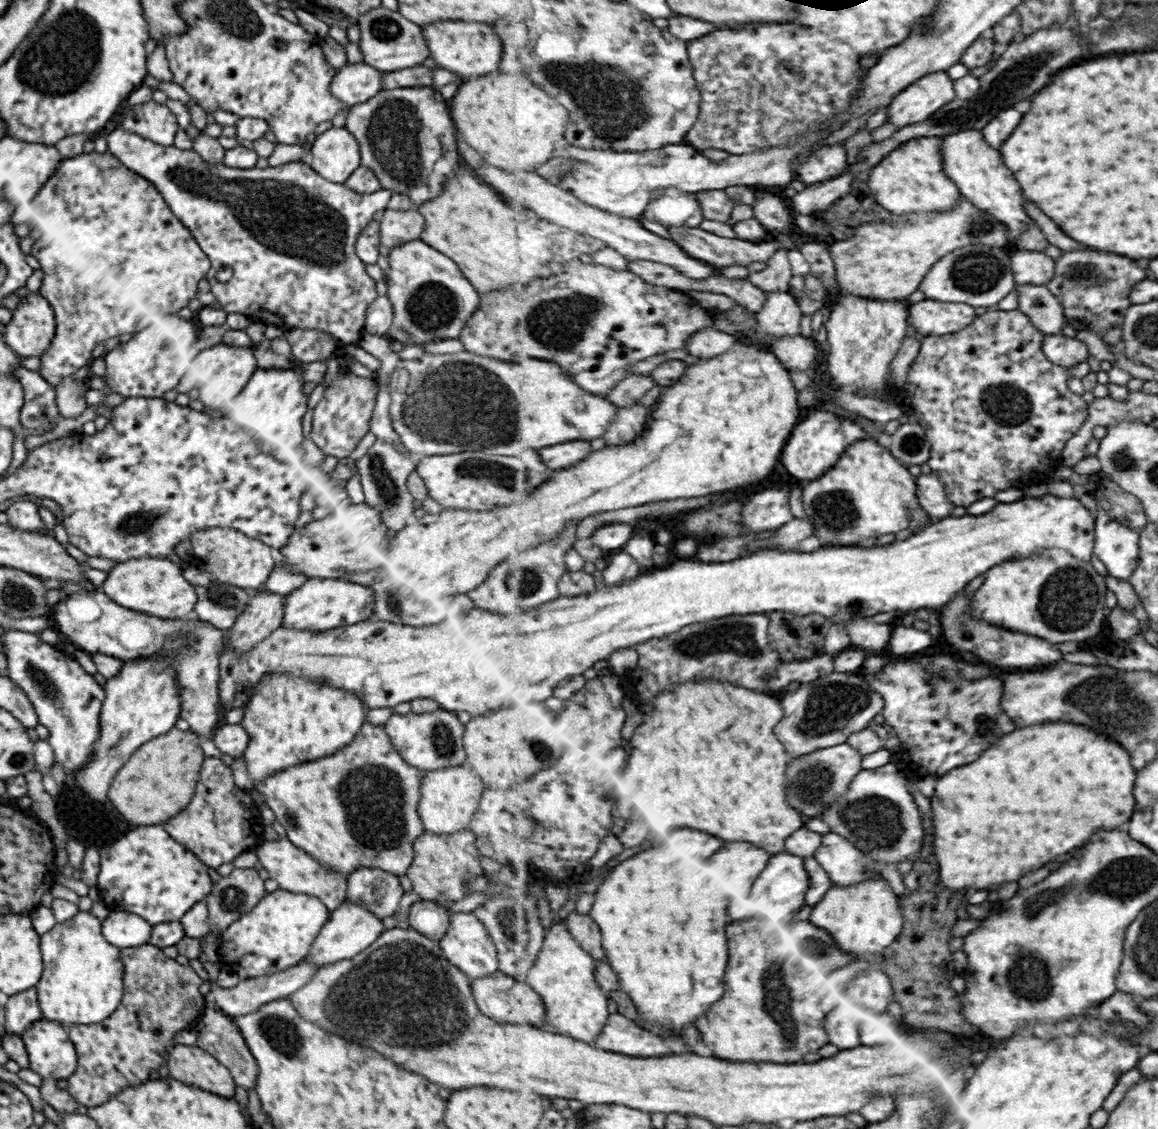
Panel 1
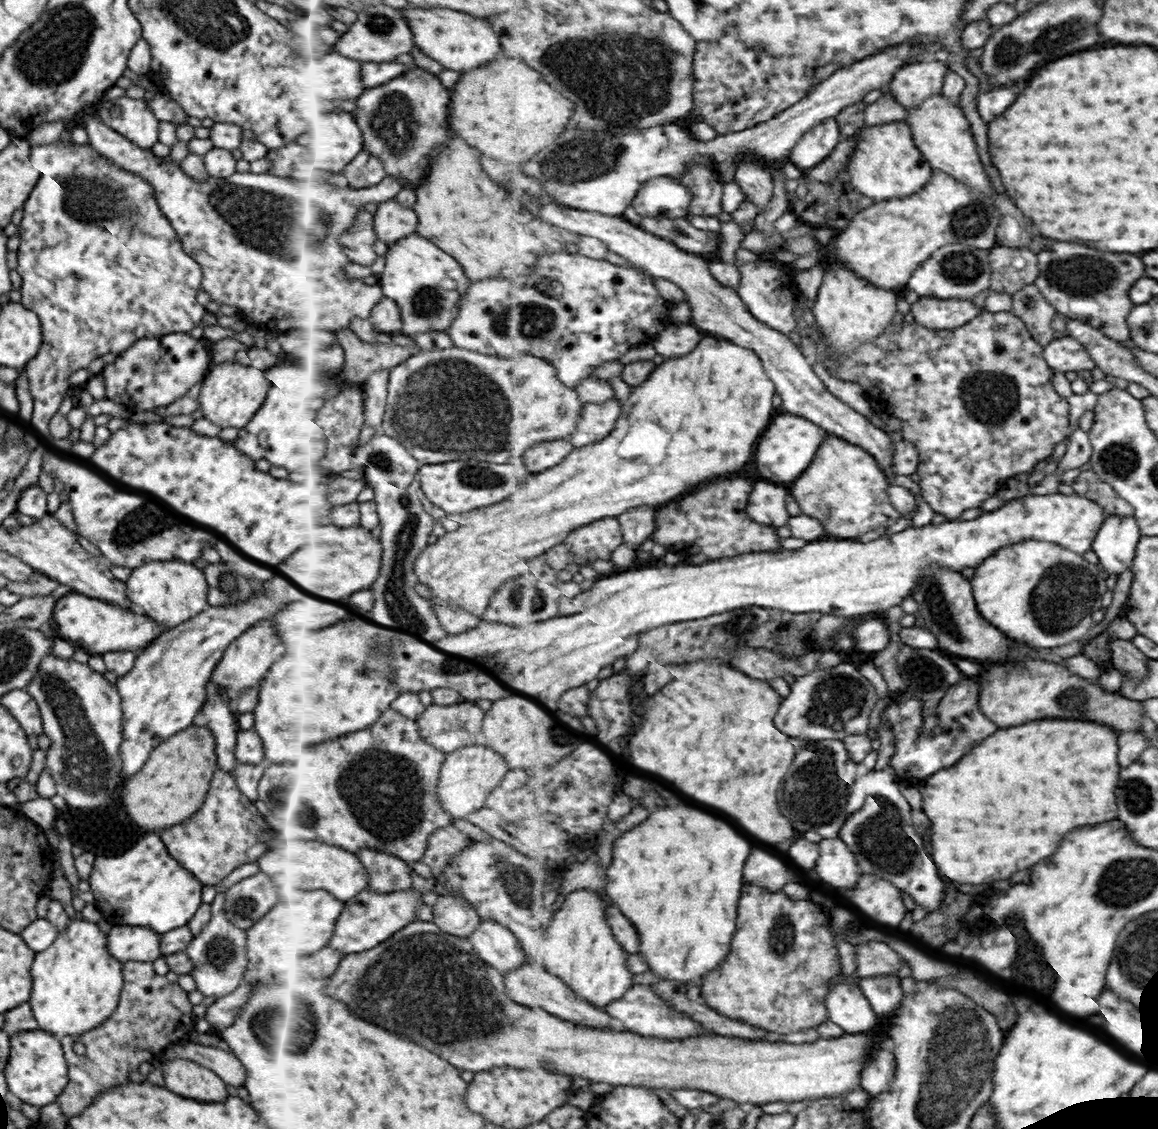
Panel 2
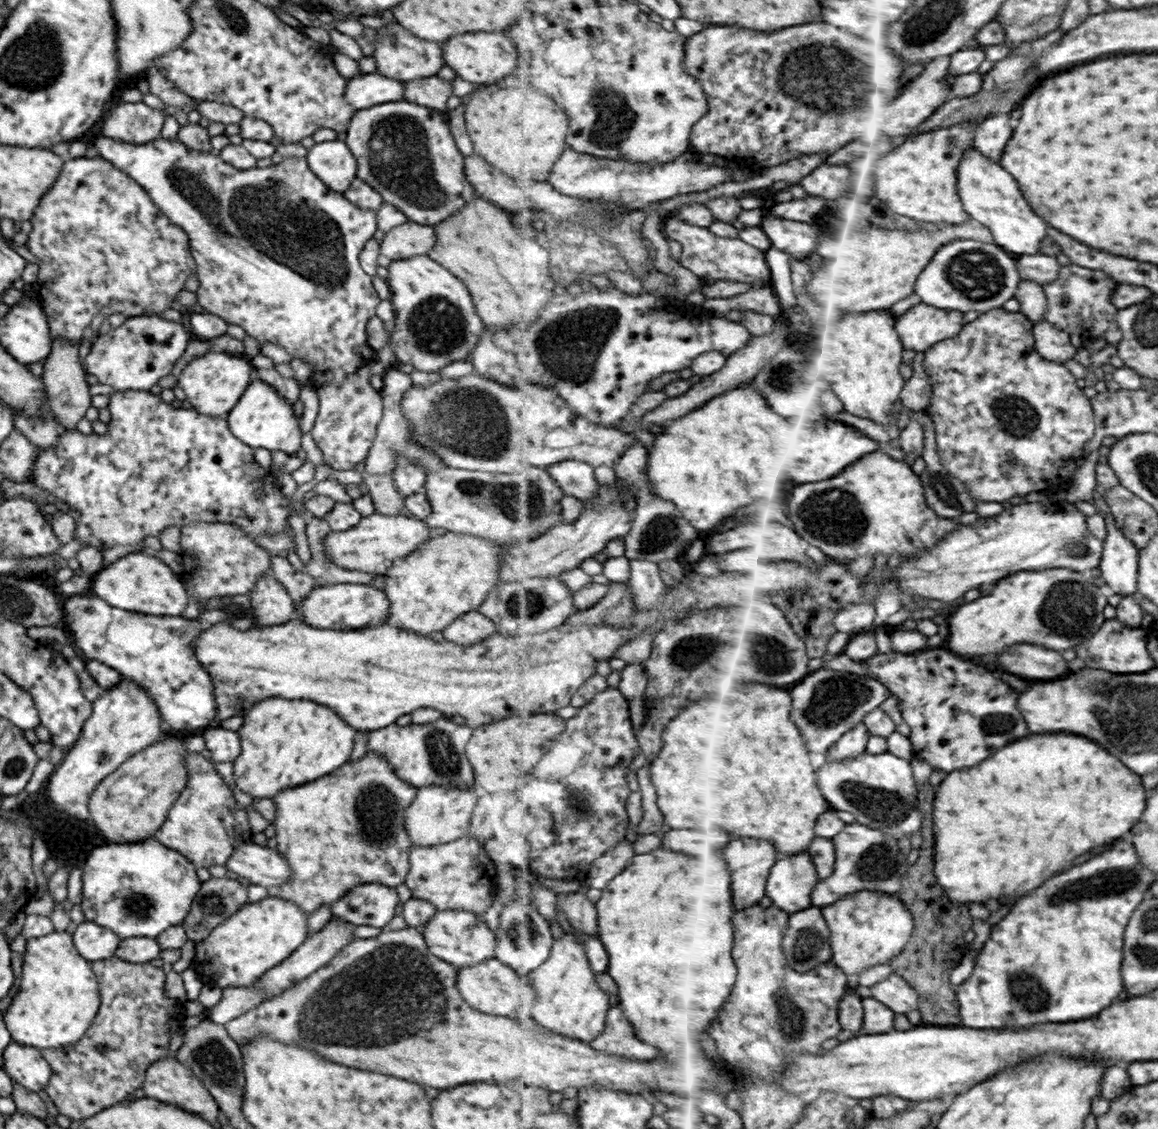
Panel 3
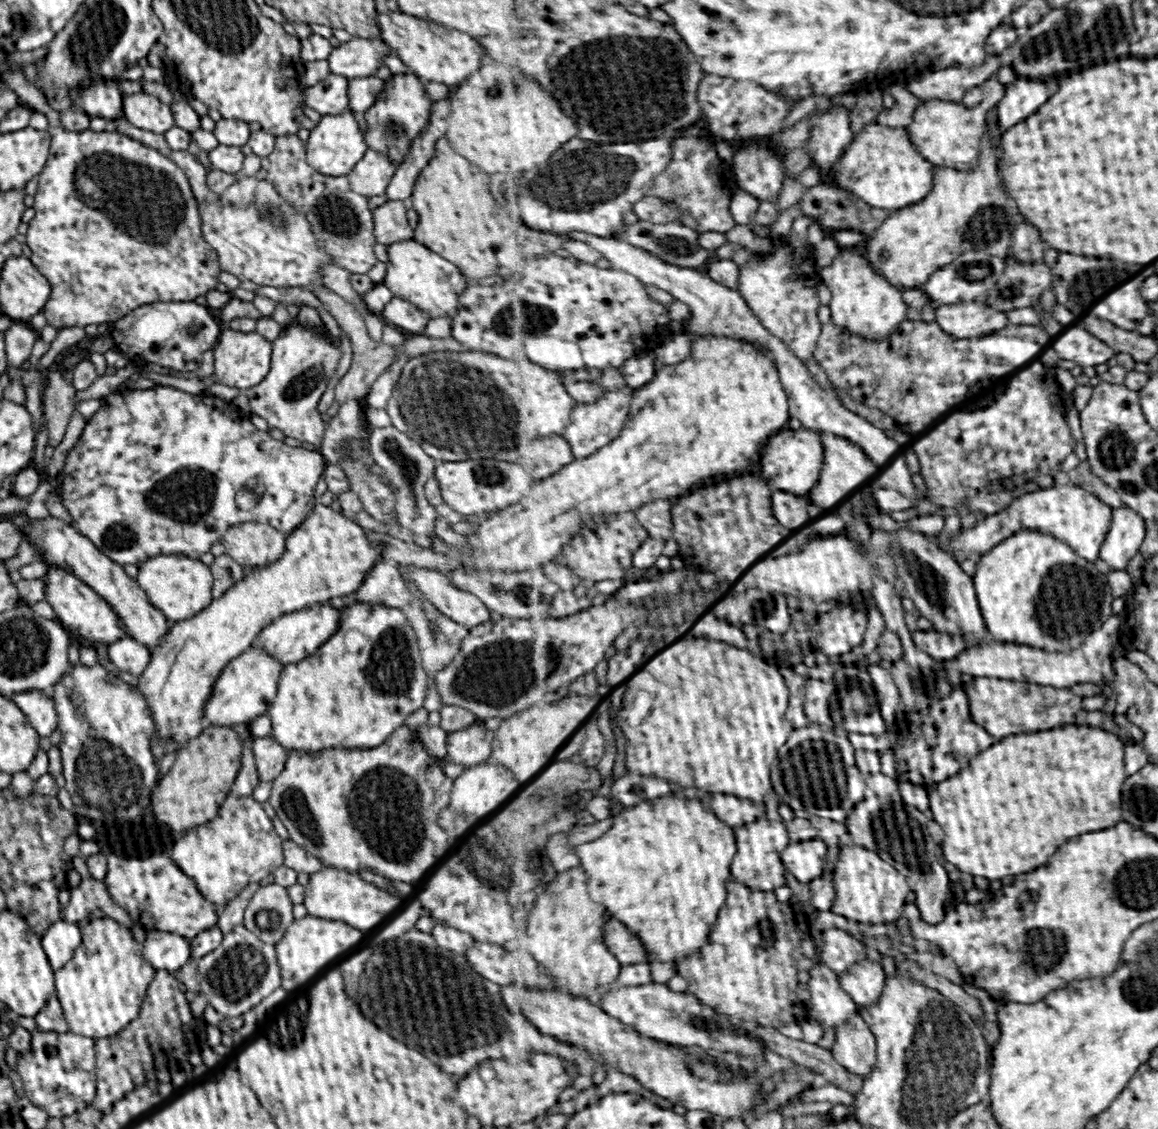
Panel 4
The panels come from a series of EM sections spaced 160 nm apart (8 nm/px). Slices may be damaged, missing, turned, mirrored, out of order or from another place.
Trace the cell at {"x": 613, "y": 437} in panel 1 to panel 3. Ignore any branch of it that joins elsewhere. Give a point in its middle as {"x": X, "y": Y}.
{"x": 661, "y": 533}

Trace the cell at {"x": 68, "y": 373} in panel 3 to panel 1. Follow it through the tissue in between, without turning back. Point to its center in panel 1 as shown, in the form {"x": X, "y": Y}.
{"x": 70, "y": 402}

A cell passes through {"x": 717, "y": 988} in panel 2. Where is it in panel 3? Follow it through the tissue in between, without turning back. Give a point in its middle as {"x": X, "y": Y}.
{"x": 776, "y": 1010}

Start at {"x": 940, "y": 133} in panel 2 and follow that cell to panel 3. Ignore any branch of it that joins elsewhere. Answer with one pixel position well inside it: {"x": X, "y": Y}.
{"x": 991, "y": 194}

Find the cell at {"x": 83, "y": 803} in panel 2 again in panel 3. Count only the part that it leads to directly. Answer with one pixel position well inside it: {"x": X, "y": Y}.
{"x": 36, "y": 667}

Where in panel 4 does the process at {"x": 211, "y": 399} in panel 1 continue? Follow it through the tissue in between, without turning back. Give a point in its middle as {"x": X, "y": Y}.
{"x": 241, "y": 359}

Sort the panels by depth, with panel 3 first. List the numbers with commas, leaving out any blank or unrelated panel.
3, 1, 2, 4

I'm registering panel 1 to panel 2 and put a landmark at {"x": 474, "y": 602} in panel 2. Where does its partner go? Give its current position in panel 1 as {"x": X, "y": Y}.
{"x": 461, "y": 582}

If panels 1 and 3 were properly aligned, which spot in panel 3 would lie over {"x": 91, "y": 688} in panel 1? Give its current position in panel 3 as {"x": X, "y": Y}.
{"x": 86, "y": 693}

